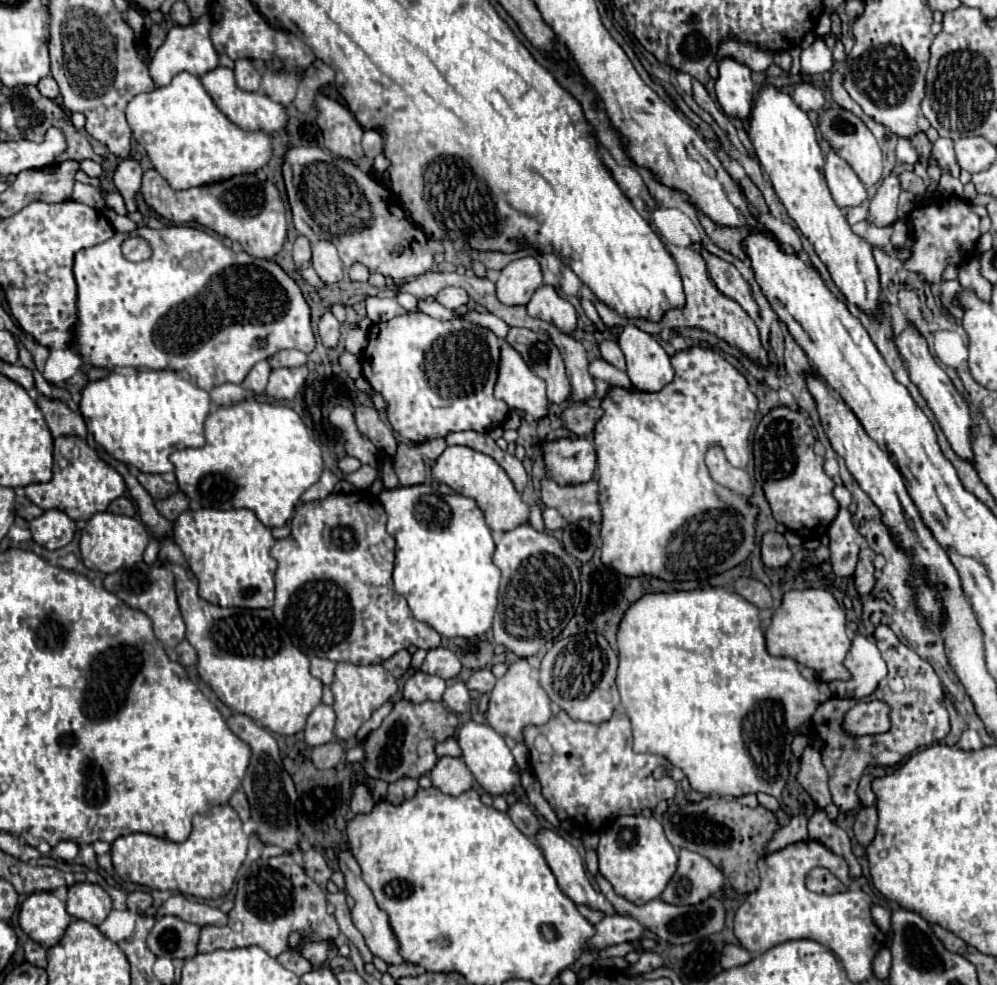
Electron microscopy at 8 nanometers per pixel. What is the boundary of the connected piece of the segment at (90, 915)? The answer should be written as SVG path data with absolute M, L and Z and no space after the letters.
M75 883L67 891L67 913L81 921L99 925L105 921L111 909L111 897L99 885Z

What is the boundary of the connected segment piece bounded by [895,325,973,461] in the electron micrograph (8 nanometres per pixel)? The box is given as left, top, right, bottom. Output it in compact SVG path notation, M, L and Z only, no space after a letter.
M909 325L901 335L895 337L895 345L897 345L899 353L905 357L907 367L909 367L909 377L917 385L919 393L923 395L923 399L927 401L927 405L933 411L935 419L939 421L939 425L941 425L951 449L963 461L971 461L973 459L973 449L971 449L971 411L969 411L967 401L957 393L957 389L953 387L951 379L947 377L947 373L935 363L933 355L927 349L925 339L919 335L919 331L913 325Z

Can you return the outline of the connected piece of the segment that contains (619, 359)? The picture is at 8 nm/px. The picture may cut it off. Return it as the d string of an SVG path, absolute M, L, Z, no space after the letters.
M607 339L607 341L601 343L599 349L601 349L601 355L603 355L603 359L607 363L611 363L613 367L625 371L625 357L623 357L623 353L621 353L621 349L619 349L619 345L615 341L609 341Z

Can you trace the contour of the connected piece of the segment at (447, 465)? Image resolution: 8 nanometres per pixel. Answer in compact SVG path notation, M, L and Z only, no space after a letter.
M463 445L447 447L431 465L431 475L433 479L437 479L437 483L445 483L453 491L461 493L463 497L473 499L483 511L485 521L493 531L511 531L515 529L515 525L527 523L529 507L523 503L521 495L513 487L507 473L489 455L479 453L471 447L463 447Z

